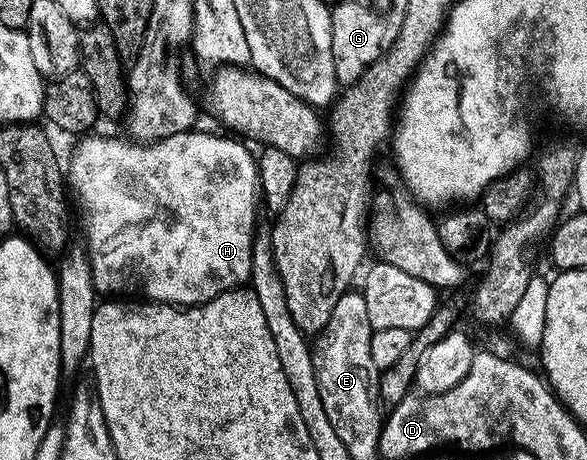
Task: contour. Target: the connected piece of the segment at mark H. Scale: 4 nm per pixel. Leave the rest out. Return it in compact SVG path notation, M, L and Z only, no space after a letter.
M191 131L174 135L159 143L146 144L128 139L119 141L116 137L92 137L77 147L76 154L72 157L72 189L76 192L77 199L80 200L80 209L84 212L84 225L88 228L86 248L89 257L91 257L93 283L97 294L144 295L146 297L143 298L157 304L195 307L205 305L208 301L212 301L224 293L239 290L251 282L252 255L258 240L258 234L256 234L256 192L259 194L262 189L257 158L252 158L252 153L247 149L248 145L243 140L233 139L228 135L218 137L198 132Z

